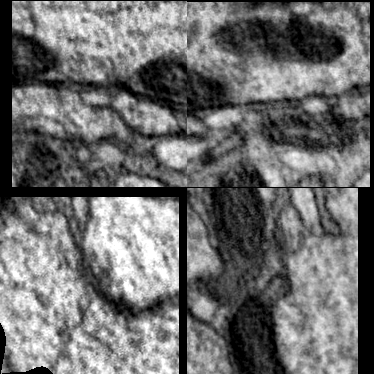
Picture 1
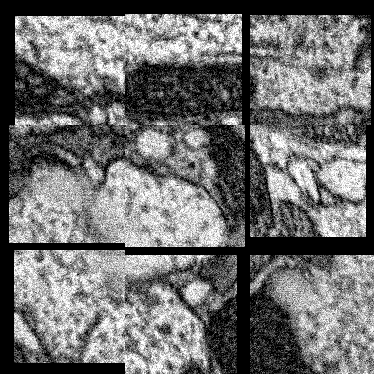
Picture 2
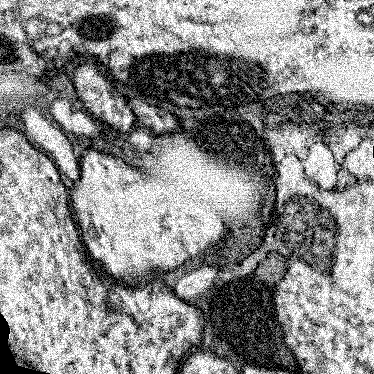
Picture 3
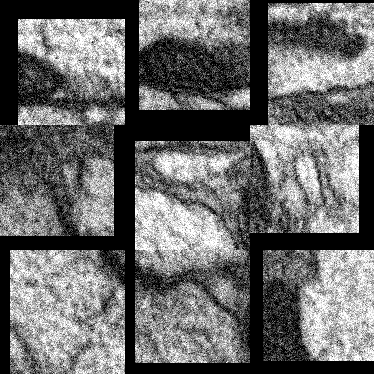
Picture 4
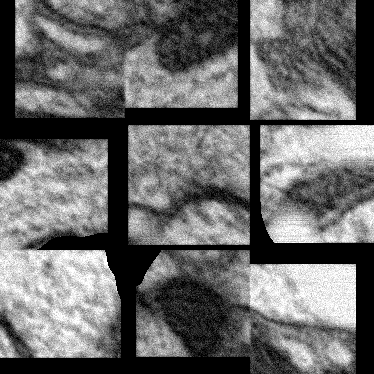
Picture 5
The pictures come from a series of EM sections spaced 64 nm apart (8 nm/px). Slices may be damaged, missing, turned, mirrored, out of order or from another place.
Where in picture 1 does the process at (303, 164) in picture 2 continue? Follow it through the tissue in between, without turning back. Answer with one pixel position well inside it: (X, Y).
(303, 199)

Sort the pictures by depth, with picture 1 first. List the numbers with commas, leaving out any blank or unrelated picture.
1, 4, 2, 5, 3

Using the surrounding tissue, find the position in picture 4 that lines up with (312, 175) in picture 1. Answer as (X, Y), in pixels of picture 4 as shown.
(305, 151)

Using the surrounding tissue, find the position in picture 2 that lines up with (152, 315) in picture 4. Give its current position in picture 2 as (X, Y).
(130, 315)

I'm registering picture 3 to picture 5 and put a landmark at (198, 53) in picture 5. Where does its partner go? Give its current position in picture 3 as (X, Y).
(230, 67)

